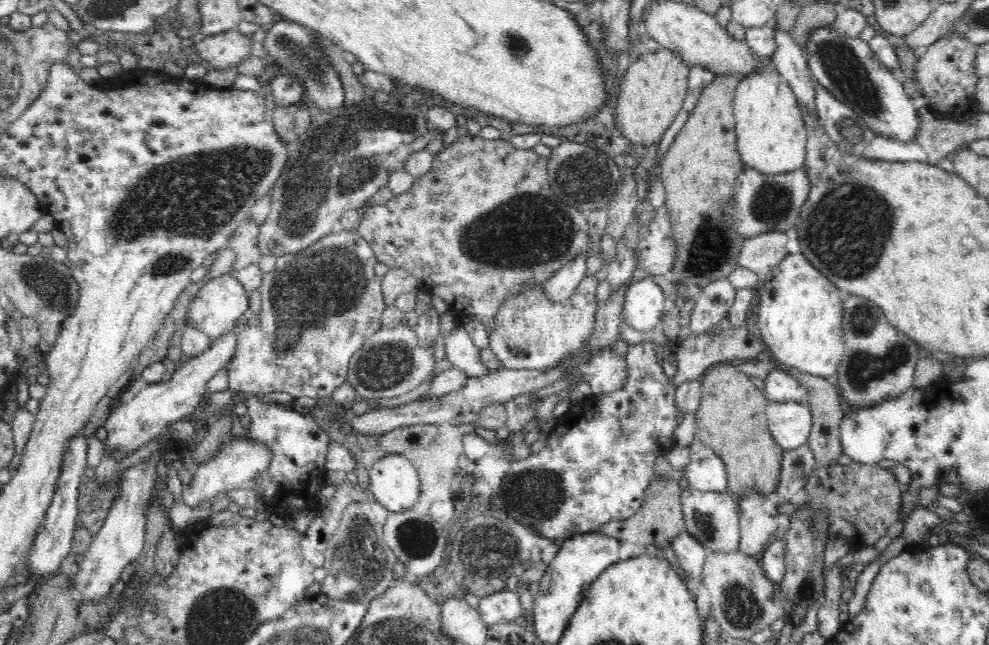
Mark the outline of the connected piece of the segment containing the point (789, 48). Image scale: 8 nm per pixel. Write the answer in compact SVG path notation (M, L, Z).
M775 27L774 38L776 50L771 56L772 63L790 85L799 104L806 107L810 116L817 116L814 80L803 48L792 39L789 31L782 31L780 27Z

